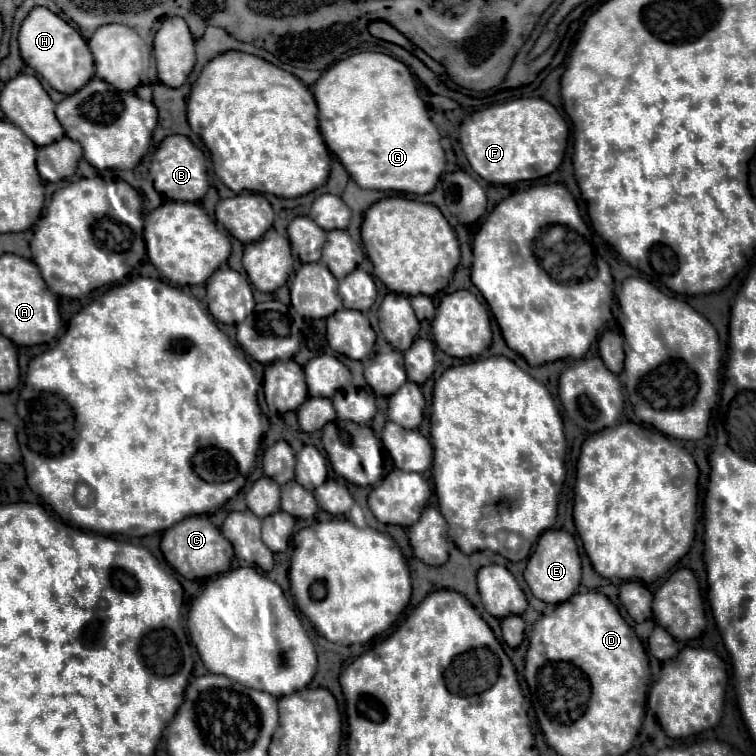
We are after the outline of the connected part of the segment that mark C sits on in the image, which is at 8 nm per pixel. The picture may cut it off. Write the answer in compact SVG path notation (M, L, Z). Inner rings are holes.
M189 516L171 526L169 530L165 530L161 540L161 552L165 560L187 580L223 574L229 570L233 558L233 546L227 538L223 538L219 528L209 522L207 516Z

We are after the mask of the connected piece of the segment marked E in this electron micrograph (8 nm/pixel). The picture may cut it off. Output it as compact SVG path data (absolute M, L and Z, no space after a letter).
M545 530L537 542L535 552L527 562L525 580L531 592L547 604L559 604L565 602L569 596L573 596L581 582L581 558L577 550L575 560L575 538L565 530Z

